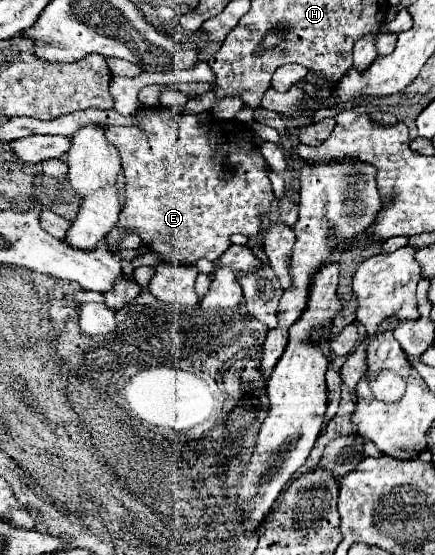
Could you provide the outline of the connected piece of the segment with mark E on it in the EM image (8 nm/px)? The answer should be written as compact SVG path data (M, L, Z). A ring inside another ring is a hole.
M158 107L146 109L144 115L138 117L140 125L106 129L108 141L122 155L126 177L126 203L118 225L128 231L136 231L142 237L142 243L150 251L158 253L166 263L194 265L202 257L216 261L232 245L230 235L242 233L246 237L256 237L260 233L262 219L276 199L260 147L242 141L236 125L224 125L216 119L210 121L212 123L200 125L198 115L172 117L164 107ZM222 169L236 169L236 175L222 181L218 175Z

